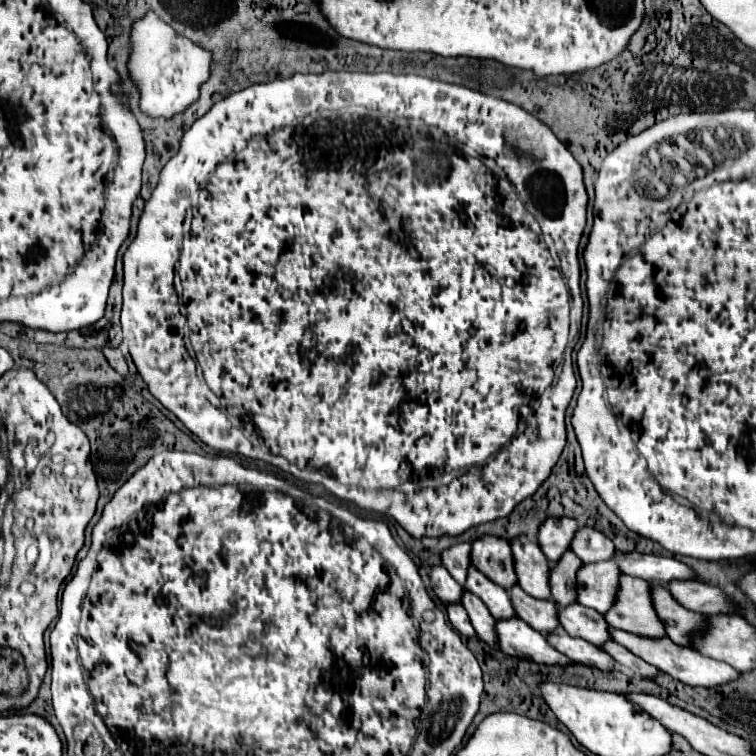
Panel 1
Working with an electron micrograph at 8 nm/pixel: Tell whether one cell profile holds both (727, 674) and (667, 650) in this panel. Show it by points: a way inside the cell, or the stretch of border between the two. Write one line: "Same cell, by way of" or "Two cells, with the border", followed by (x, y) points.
Same cell, by way of (695, 667)

